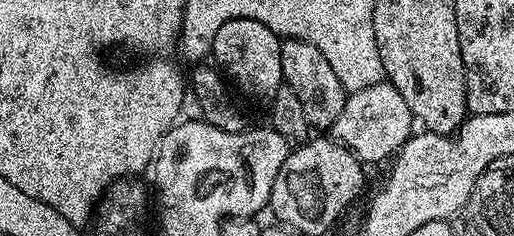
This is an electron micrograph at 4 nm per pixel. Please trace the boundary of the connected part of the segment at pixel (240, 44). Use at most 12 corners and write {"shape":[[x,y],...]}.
{"shape":[[257,19],[217,31],[214,62],[271,101],[284,84],[279,34]]}

